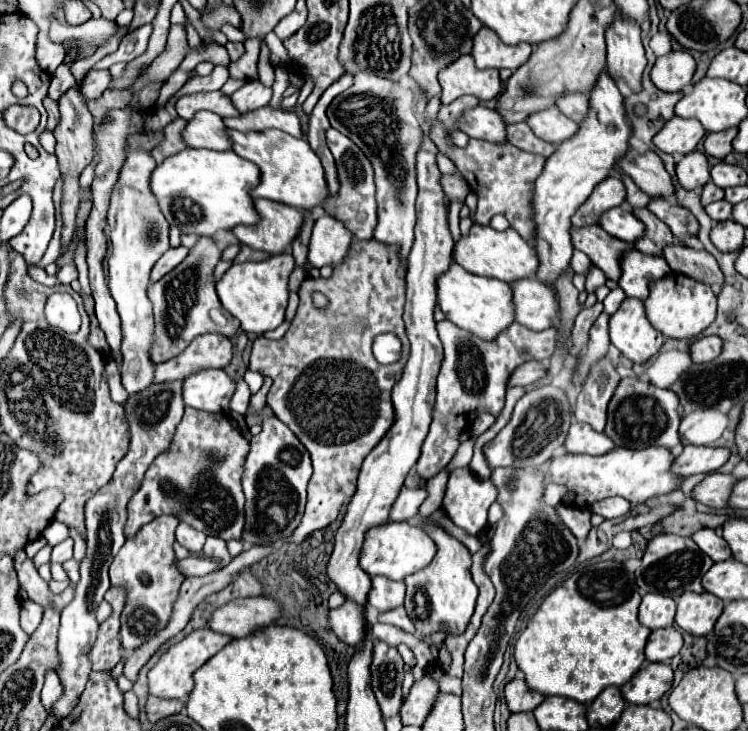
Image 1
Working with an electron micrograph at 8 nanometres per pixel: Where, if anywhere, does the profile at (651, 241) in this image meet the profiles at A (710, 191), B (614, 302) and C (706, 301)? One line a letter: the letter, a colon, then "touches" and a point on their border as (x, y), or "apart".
A: apart
B: apart
C: apart

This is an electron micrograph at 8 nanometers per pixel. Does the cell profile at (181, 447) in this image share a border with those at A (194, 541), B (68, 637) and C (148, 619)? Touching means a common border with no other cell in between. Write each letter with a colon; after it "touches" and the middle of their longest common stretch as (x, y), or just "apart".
A: touches (193, 527)
B: touches (147, 469)
C: touches (152, 520)

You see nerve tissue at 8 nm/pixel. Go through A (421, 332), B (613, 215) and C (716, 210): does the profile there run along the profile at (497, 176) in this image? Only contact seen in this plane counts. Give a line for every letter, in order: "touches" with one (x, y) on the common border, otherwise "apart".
A: touches (433, 142)
B: apart
C: apart

